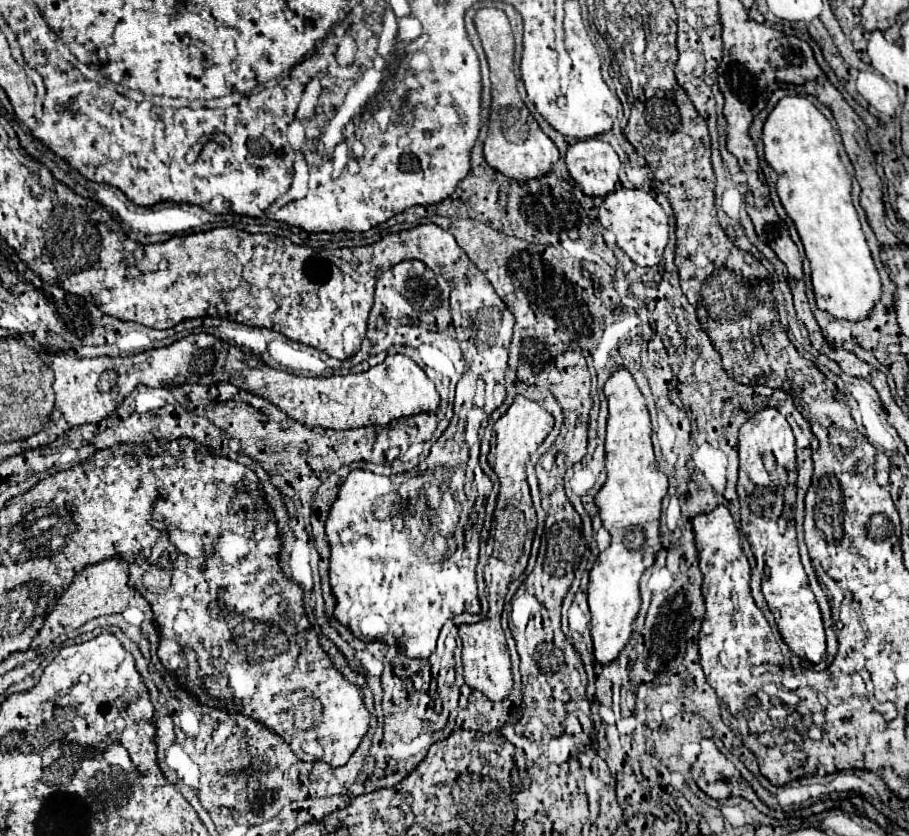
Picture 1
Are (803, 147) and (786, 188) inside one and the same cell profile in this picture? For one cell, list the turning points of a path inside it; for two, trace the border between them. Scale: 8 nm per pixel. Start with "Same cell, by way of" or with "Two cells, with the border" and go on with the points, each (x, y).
Same cell, by way of (798, 169)

